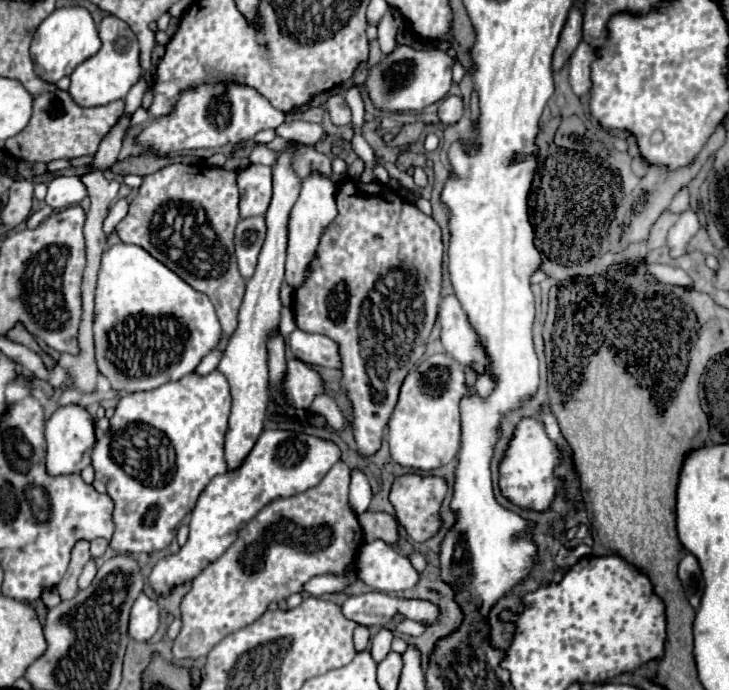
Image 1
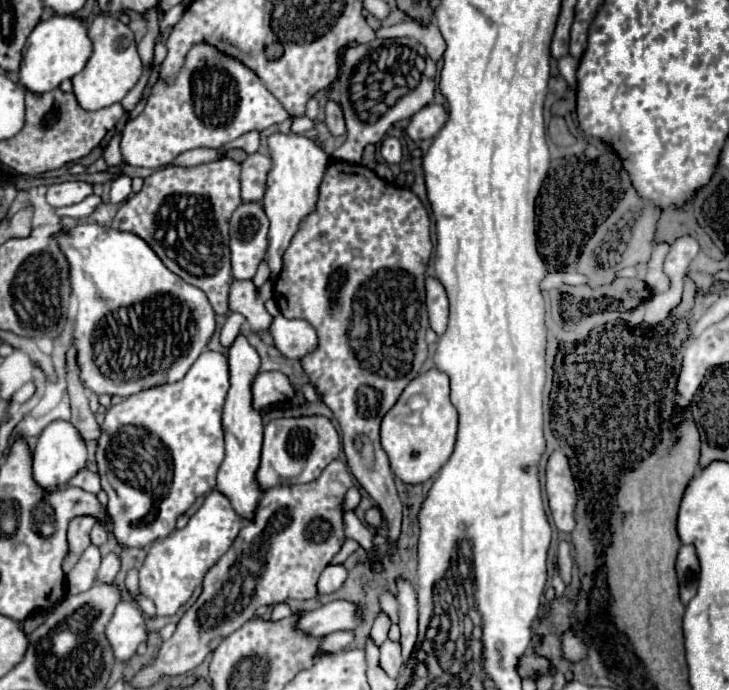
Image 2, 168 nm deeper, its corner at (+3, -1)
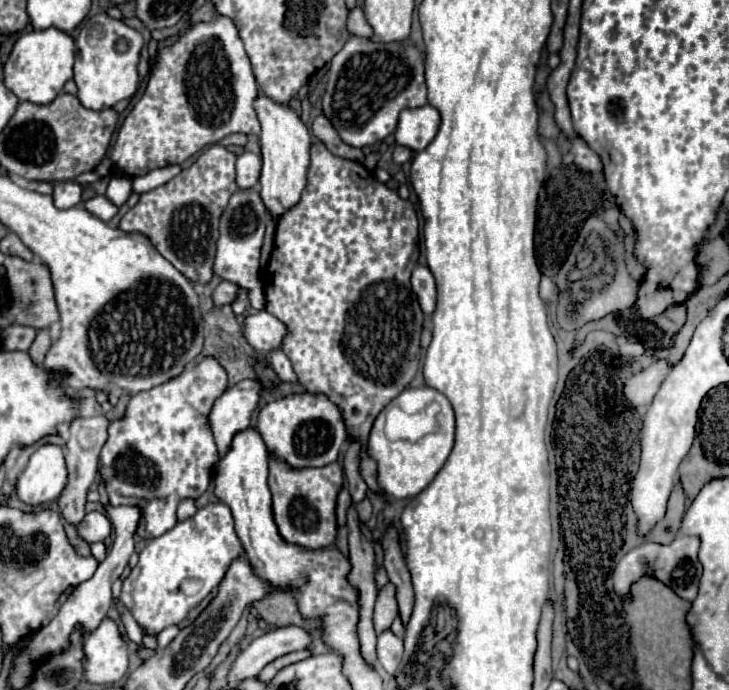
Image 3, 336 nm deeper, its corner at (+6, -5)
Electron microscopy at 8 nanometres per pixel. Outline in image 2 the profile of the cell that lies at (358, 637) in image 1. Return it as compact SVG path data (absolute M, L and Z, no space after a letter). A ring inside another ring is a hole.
M335 631L331 635L325 637L323 645L319 651L327 651L327 653L337 653L339 649L345 649L349 643L353 641L353 631Z

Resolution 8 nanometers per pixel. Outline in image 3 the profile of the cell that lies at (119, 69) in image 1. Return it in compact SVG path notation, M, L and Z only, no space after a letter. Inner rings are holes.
M106 13L90 17L76 37L76 65L74 81L78 85L78 99L84 107L100 111L114 107L122 99L130 99L138 89L138 61L144 41L142 35L126 23L112 19Z

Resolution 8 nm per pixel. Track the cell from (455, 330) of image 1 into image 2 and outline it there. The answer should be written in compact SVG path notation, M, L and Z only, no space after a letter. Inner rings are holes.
M427 277L427 311L431 329L437 333L437 337L441 337L443 331L447 331L449 299L443 285L433 277Z

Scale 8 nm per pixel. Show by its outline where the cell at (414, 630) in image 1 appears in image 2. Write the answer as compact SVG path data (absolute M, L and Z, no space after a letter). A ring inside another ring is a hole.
M383 593L381 599L379 599L379 603L381 603L383 613L391 619L391 623L397 623L397 621L399 621L399 609L397 609L395 597L393 597L391 593Z

